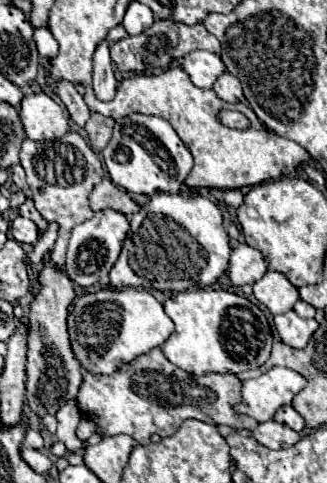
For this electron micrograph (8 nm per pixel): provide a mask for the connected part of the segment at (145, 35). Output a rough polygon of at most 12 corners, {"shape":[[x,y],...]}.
{"shape":[[156,19],[112,43],[118,69],[168,67],[190,51],[218,53],[200,23]]}

